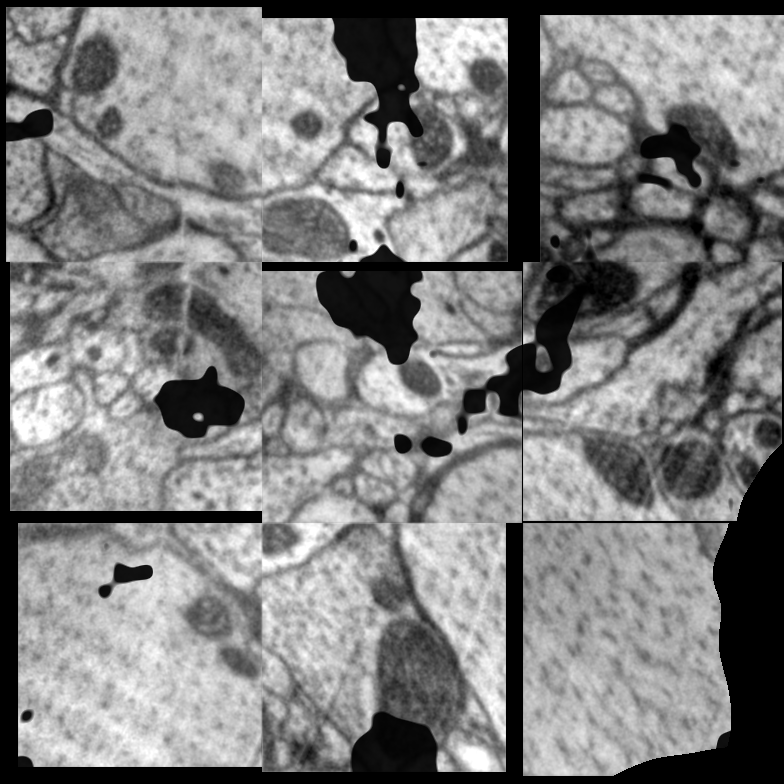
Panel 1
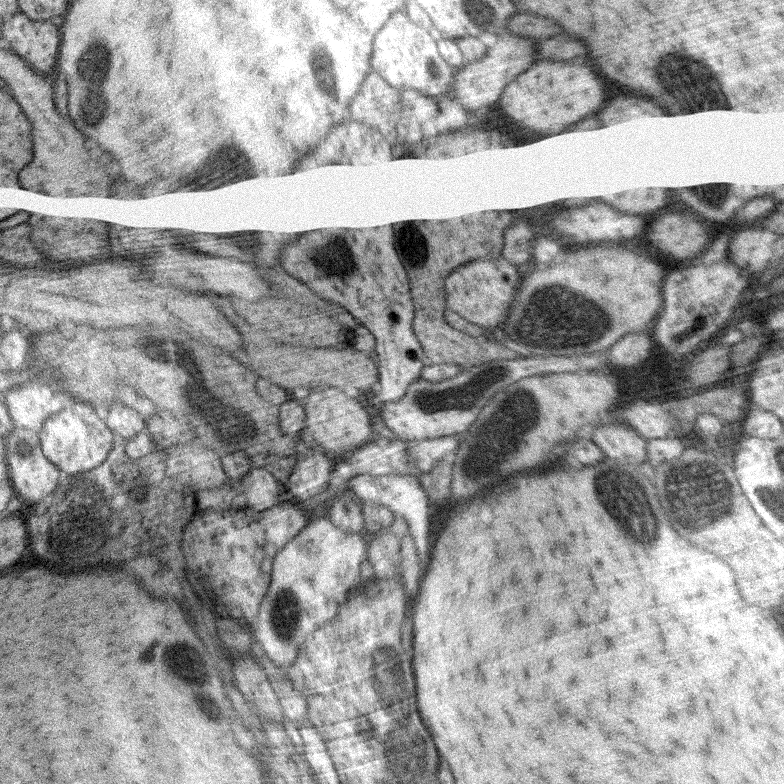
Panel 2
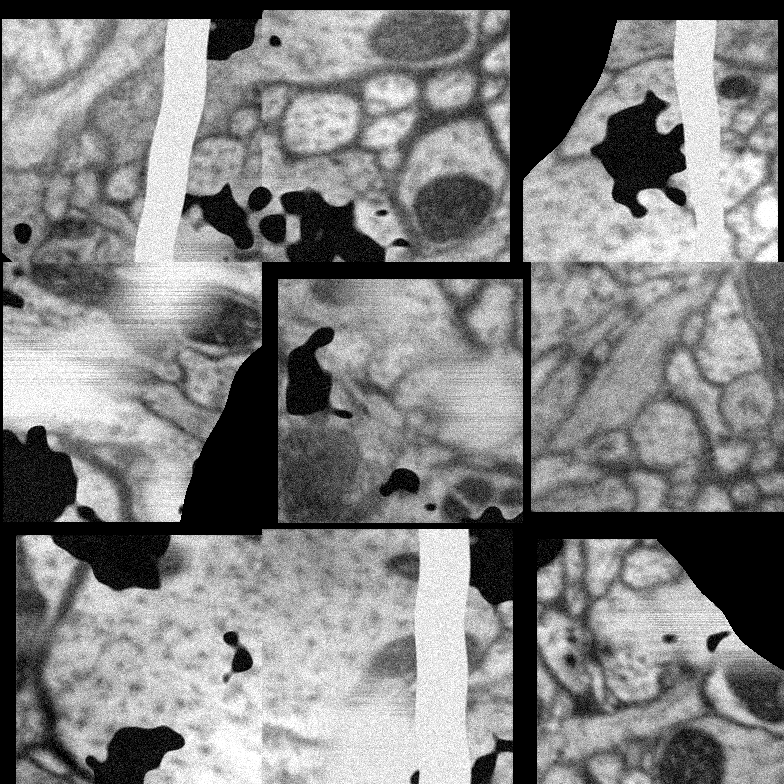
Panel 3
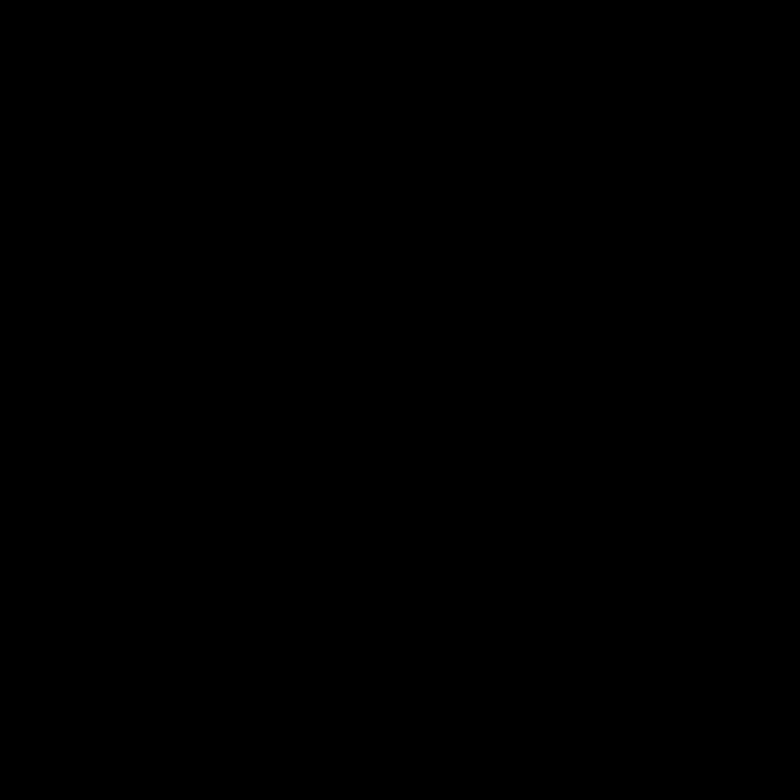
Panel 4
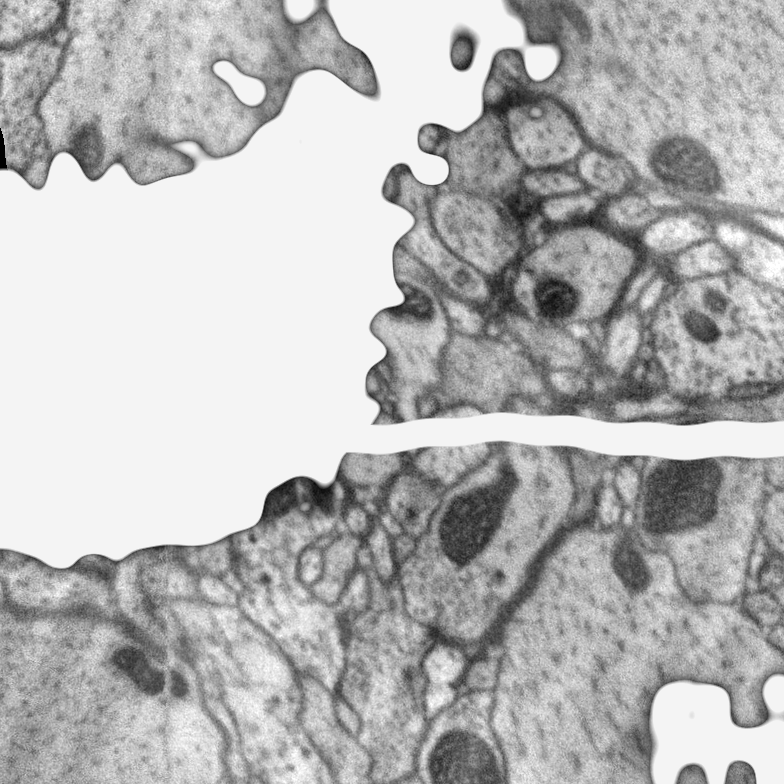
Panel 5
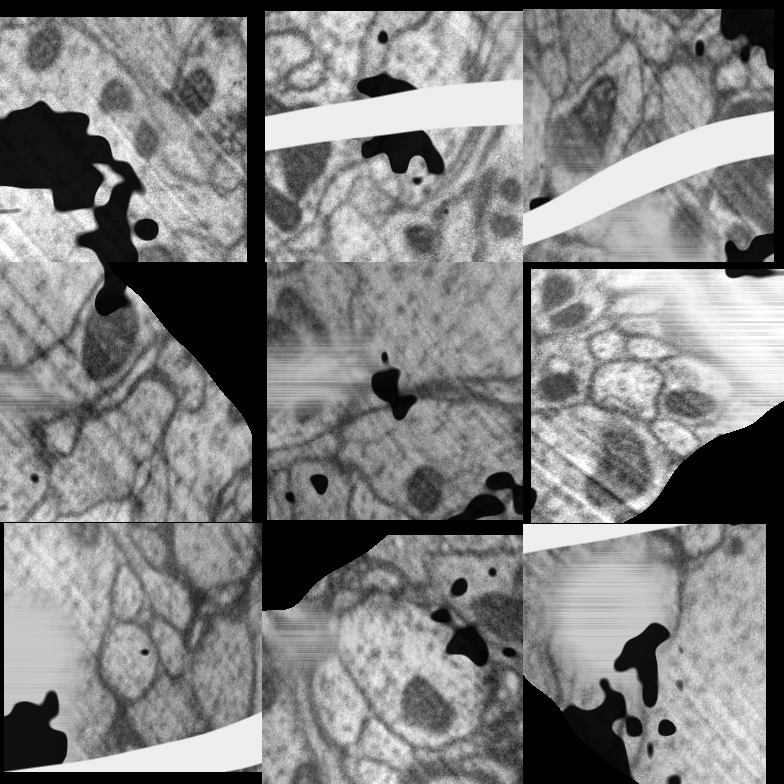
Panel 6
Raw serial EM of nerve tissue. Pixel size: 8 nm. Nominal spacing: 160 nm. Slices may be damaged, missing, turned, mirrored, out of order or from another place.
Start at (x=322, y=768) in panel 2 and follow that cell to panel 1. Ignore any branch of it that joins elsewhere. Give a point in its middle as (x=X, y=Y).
(x=337, y=751)

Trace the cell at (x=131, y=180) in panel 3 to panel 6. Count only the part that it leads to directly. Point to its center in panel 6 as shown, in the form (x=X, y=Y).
(x=679, y=438)

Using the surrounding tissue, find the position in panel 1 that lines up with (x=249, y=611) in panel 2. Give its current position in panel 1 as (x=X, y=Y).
(x=255, y=553)

